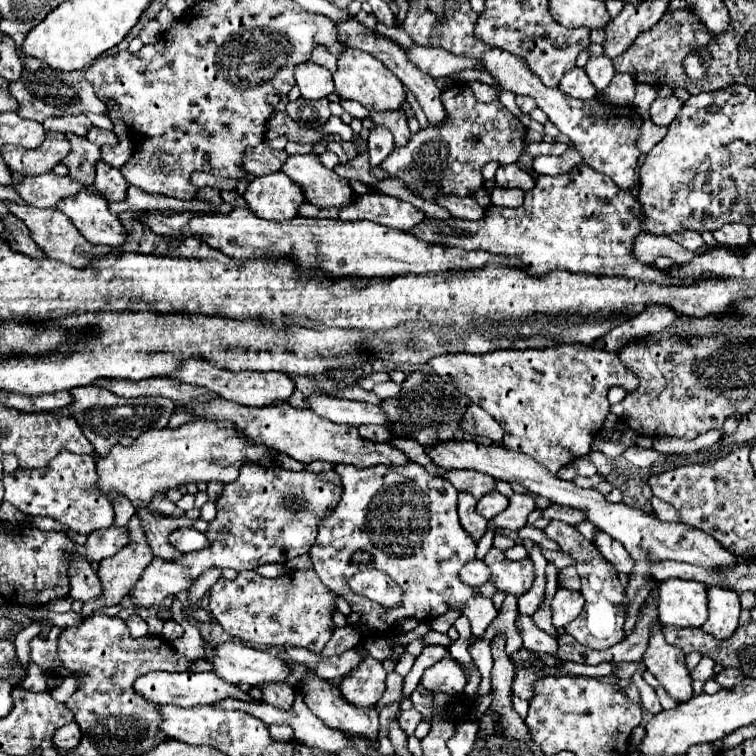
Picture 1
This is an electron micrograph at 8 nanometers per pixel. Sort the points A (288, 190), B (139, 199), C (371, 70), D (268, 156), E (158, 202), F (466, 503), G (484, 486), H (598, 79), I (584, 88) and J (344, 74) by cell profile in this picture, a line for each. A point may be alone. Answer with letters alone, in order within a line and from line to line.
A
B E
C J
D
F
G
H
I

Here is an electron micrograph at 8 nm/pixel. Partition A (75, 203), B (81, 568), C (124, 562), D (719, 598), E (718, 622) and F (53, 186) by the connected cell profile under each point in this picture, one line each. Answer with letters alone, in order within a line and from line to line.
A
B
C
D E
F

